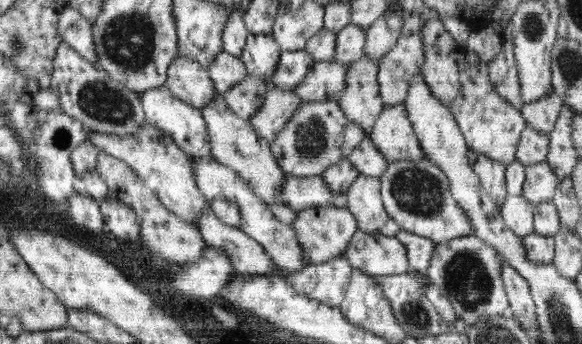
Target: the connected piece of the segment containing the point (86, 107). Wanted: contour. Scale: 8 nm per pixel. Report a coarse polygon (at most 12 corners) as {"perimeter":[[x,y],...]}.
{"perimeter":[[68,43],[50,89],[88,132],[133,136],[140,95]]}

